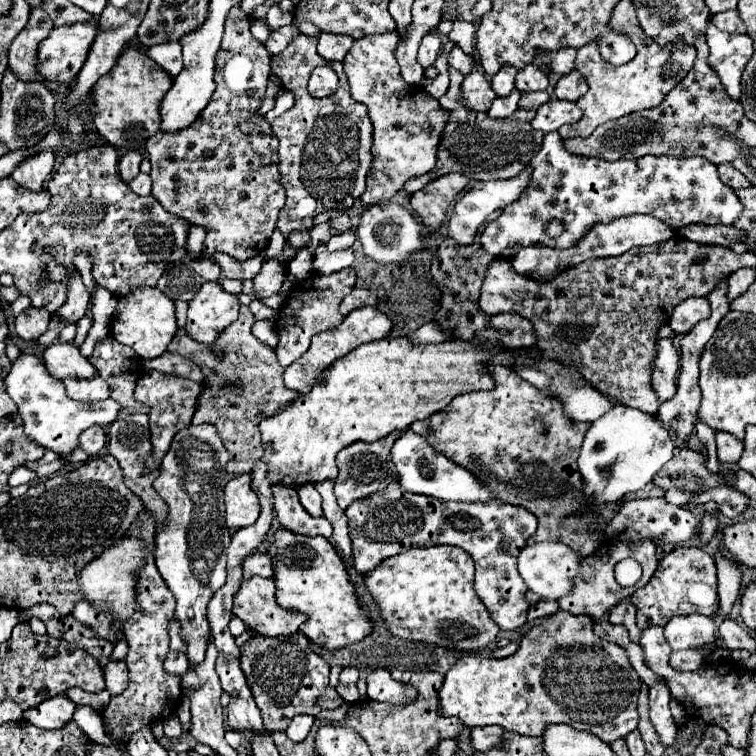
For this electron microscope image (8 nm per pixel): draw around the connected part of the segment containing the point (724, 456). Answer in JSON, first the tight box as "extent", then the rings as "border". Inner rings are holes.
{"extent":[717,432,743,462],"border":[[[717,432],[717,456],[719,462],[737,462],[743,452],[743,442],[739,442],[733,434]]]}

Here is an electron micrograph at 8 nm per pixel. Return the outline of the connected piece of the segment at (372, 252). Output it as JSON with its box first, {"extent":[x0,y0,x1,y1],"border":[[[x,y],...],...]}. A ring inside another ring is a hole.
{"extent":[357,202,423,262],"border":[[[383,202],[383,204],[367,206],[363,210],[363,216],[361,216],[361,222],[357,228],[357,238],[361,240],[363,250],[369,258],[373,258],[377,262],[397,262],[397,260],[407,258],[413,250],[423,246],[421,230],[423,230],[423,226],[401,204]]]}

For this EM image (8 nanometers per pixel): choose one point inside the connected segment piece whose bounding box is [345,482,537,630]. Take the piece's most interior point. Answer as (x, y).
(390, 521)

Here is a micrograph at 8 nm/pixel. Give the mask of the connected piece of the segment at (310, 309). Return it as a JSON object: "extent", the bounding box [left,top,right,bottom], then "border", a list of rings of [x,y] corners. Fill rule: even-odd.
{"extent":[275,268,355,366],"border":[[[353,268],[339,270],[331,276],[311,274],[309,278],[305,278],[303,282],[293,286],[293,292],[285,300],[285,306],[279,310],[279,318],[275,322],[277,336],[279,336],[279,344],[275,350],[277,350],[277,358],[279,358],[281,366],[289,366],[297,358],[301,358],[301,354],[307,352],[309,342],[315,334],[333,330],[335,326],[339,326],[343,322],[339,304],[353,288],[355,288],[355,270]]]}

